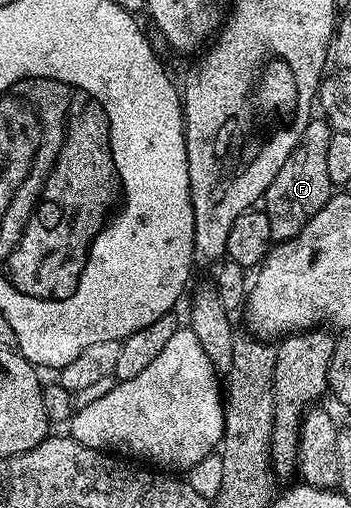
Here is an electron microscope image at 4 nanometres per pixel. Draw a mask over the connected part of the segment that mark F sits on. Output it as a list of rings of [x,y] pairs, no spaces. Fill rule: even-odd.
[[[313,117],[309,120],[293,153],[289,153],[289,161],[281,165],[277,177],[273,177],[267,194],[263,196],[261,207],[269,217],[269,233],[275,243],[297,237],[307,222],[331,200],[333,185],[329,181],[328,154],[332,134],[333,128],[326,119]]]

